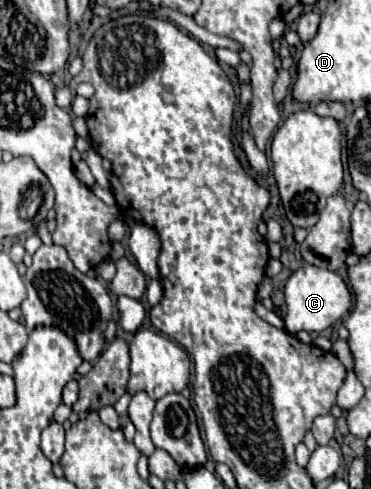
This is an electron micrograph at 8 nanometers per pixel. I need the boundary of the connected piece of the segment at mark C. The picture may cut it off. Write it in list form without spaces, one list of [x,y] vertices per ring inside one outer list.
[[[305,265],[297,269],[285,283],[285,303],[287,303],[287,315],[285,315],[285,329],[289,333],[309,331],[309,333],[321,333],[327,327],[333,327],[337,321],[341,321],[349,309],[351,309],[351,293],[345,285],[345,281],[329,269]]]

